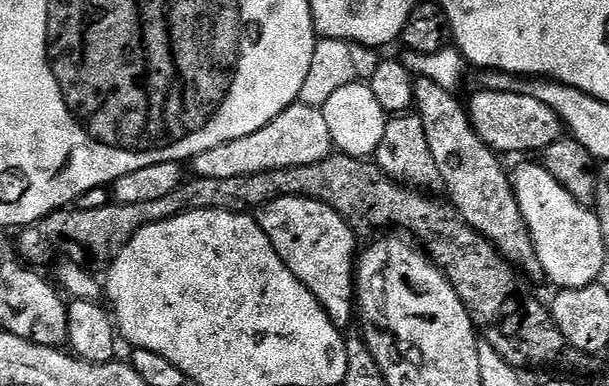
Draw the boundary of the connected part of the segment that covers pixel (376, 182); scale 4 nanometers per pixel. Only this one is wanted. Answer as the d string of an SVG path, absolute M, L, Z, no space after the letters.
M332 152L330 156L323 160L317 160L315 164L301 164L297 168L277 168L276 170L266 170L265 172L253 172L252 174L246 174L245 176L233 176L229 180L209 180L208 178L197 178L194 176L188 177L183 183L177 188L173 188L173 192L169 192L167 196L160 196L158 200L148 200L146 204L121 204L117 201L112 201L105 207L92 208L89 211L81 211L76 208L64 208L61 210L55 210L51 214L47 214L41 219L40 222L35 222L31 226L24 226L18 231L19 242L17 241L17 253L20 258L23 259L24 263L27 264L39 264L35 262L47 262L51 257L54 256L55 250L59 254L64 254L62 257L68 262L76 262L78 266L85 266L88 268L96 268L95 266L100 266L100 268L106 267L110 263L112 258L121 252L121 248L125 244L129 244L131 237L137 232L141 232L141 228L145 228L149 224L157 224L161 220L169 220L173 216L178 214L184 214L190 210L232 210L238 214L244 212L255 212L258 211L259 207L264 206L267 202L272 202L278 198L284 198L285 196L297 196L298 198L308 198L309 200L317 200L321 204L325 204L329 208L333 208L333 212L337 212L341 217L350 224L352 230L356 232L362 232L362 230L379 230L375 232L383 232L388 228L395 227L400 231L406 232L418 245L421 247L424 254L434 262L436 268L443 273L449 282L449 284L455 289L455 292L459 299L465 304L465 308L471 314L471 320L475 323L477 327L477 334L482 341L487 342L493 348L497 348L497 352L503 357L505 361L510 366L516 368L524 368L523 366L547 366L550 362L555 362L563 353L567 353L567 362L571 366L576 366L579 370L587 370L593 362L592 355L581 354L577 350L569 349L565 336L561 336L561 332L557 328L554 320L551 318L550 309L546 305L543 306L535 298L527 298L524 302L519 302L519 286L515 283L515 273L512 267L508 264L507 260L499 253L498 250L492 246L491 241L487 238L482 238L477 231L473 229L469 224L465 224L465 220L455 211L454 206L448 204L446 201L440 200L438 202L435 196L428 196L424 191L414 189L409 186L402 186L399 182L392 182L391 177L388 174L384 174L378 166L375 165L374 161L364 160L362 158L354 158L353 155L347 155L340 152Z

